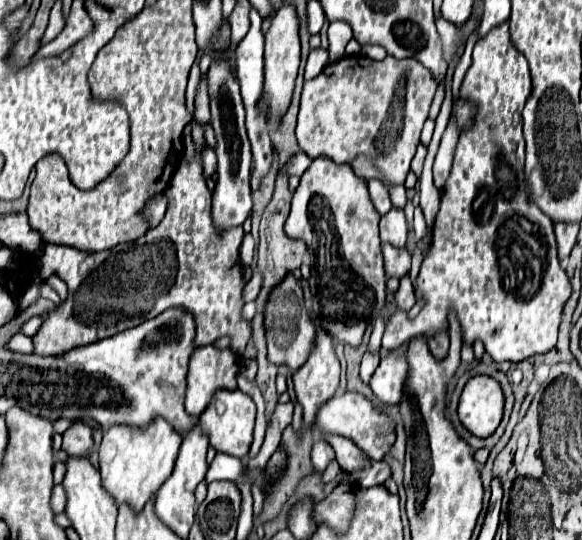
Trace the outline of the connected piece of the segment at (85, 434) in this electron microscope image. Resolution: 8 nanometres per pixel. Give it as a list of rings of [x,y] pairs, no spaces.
[[[75,421],[65,433],[63,433],[63,449],[69,455],[89,455],[93,445],[91,429],[83,421]]]

